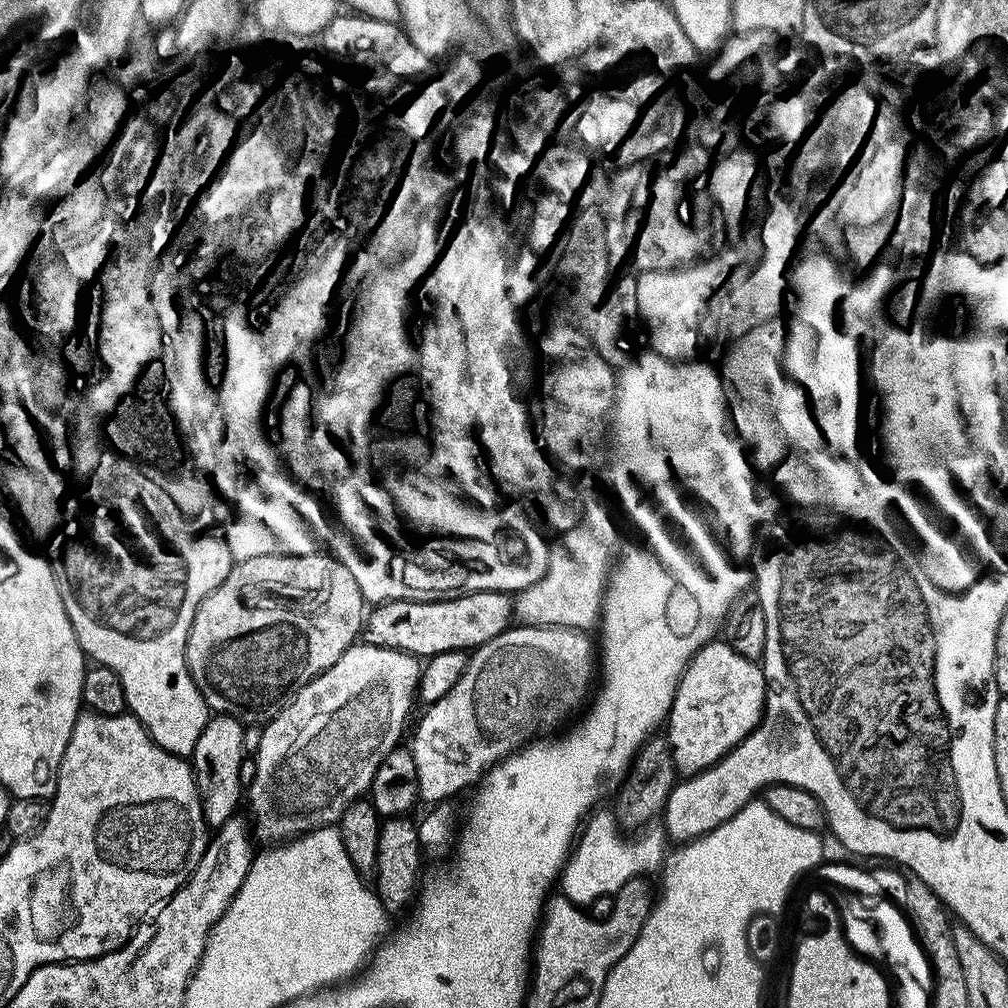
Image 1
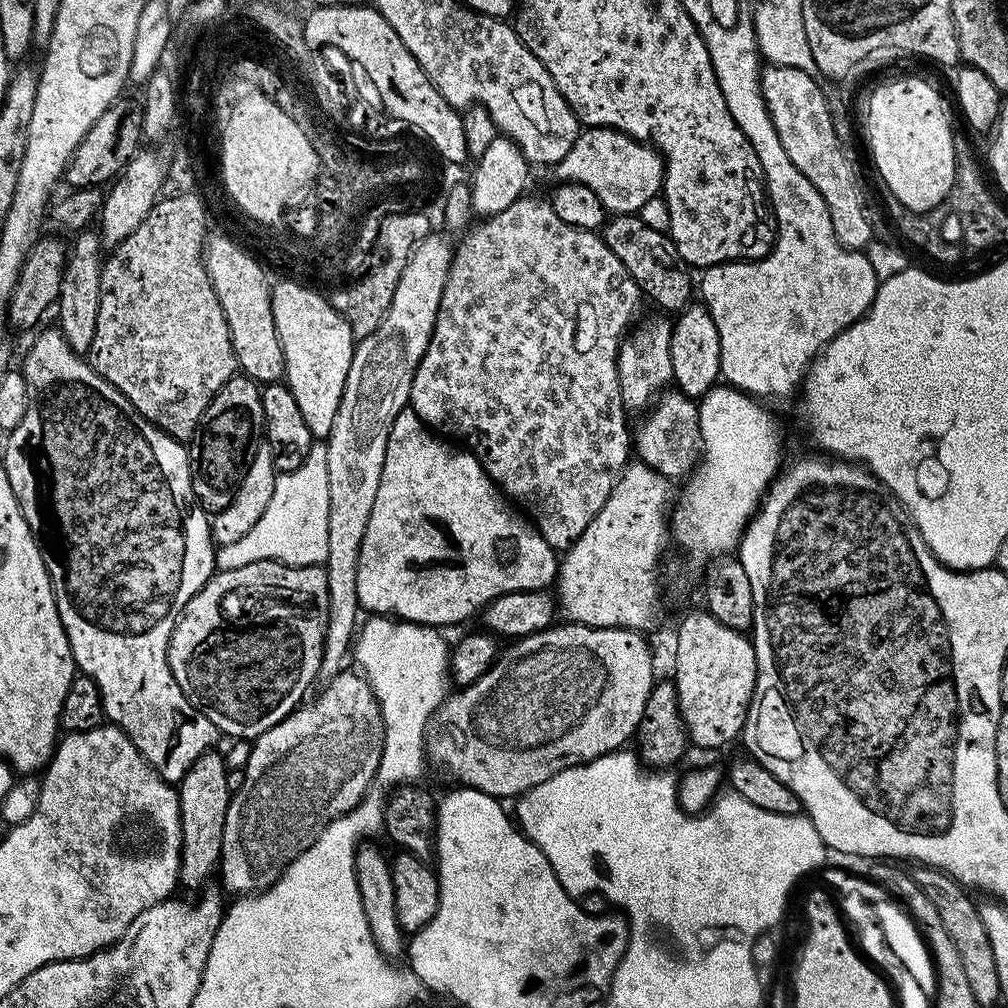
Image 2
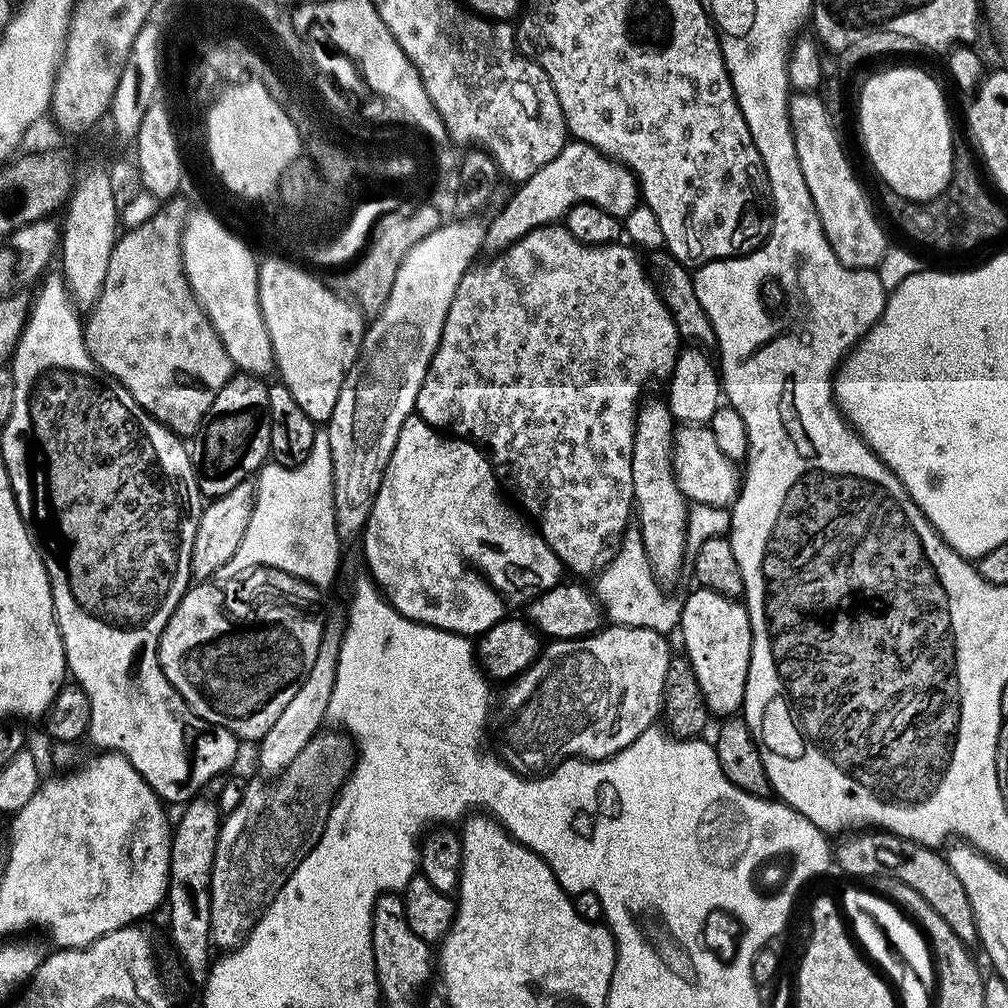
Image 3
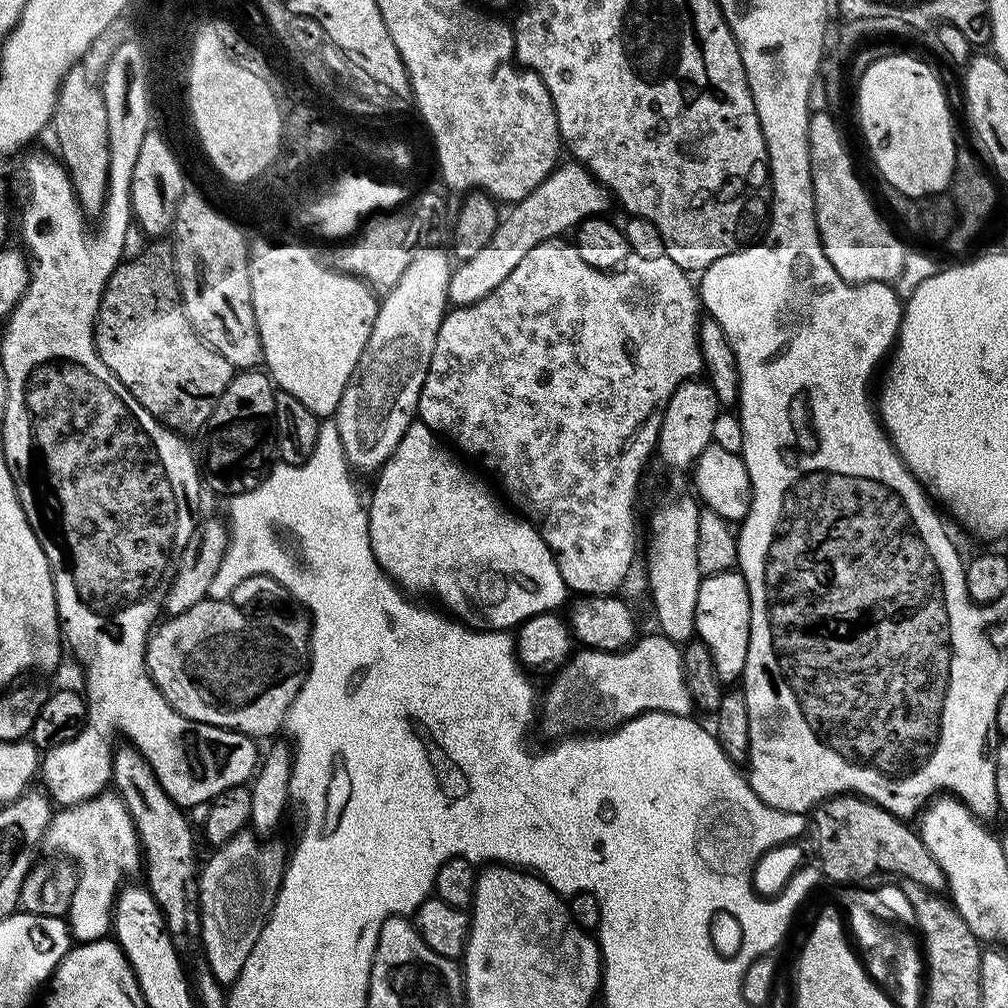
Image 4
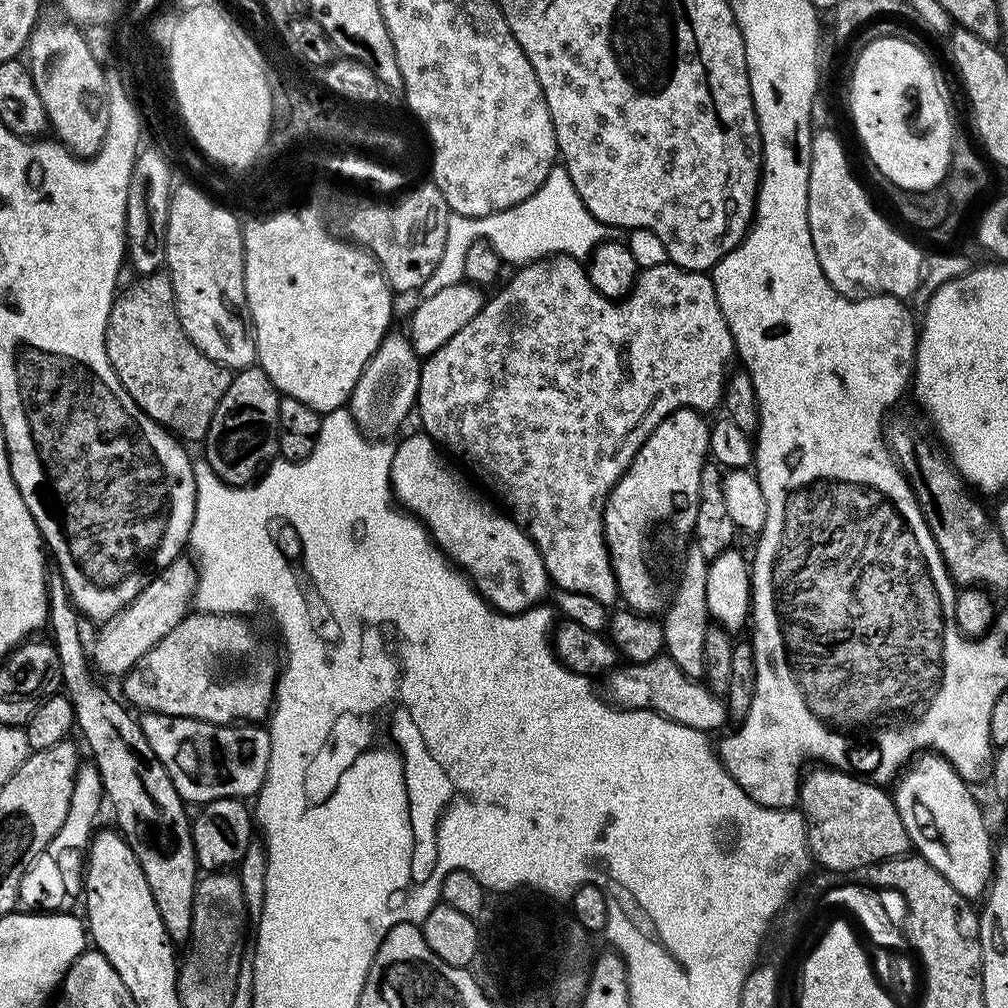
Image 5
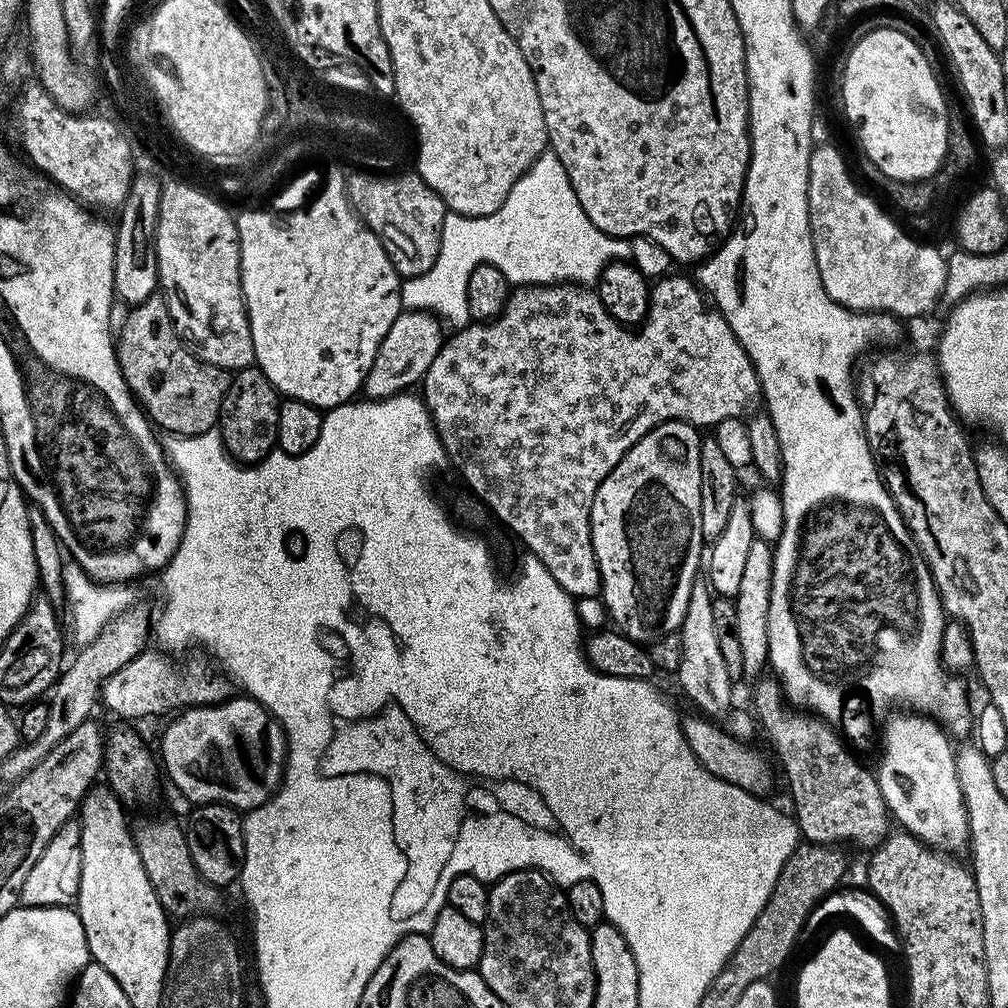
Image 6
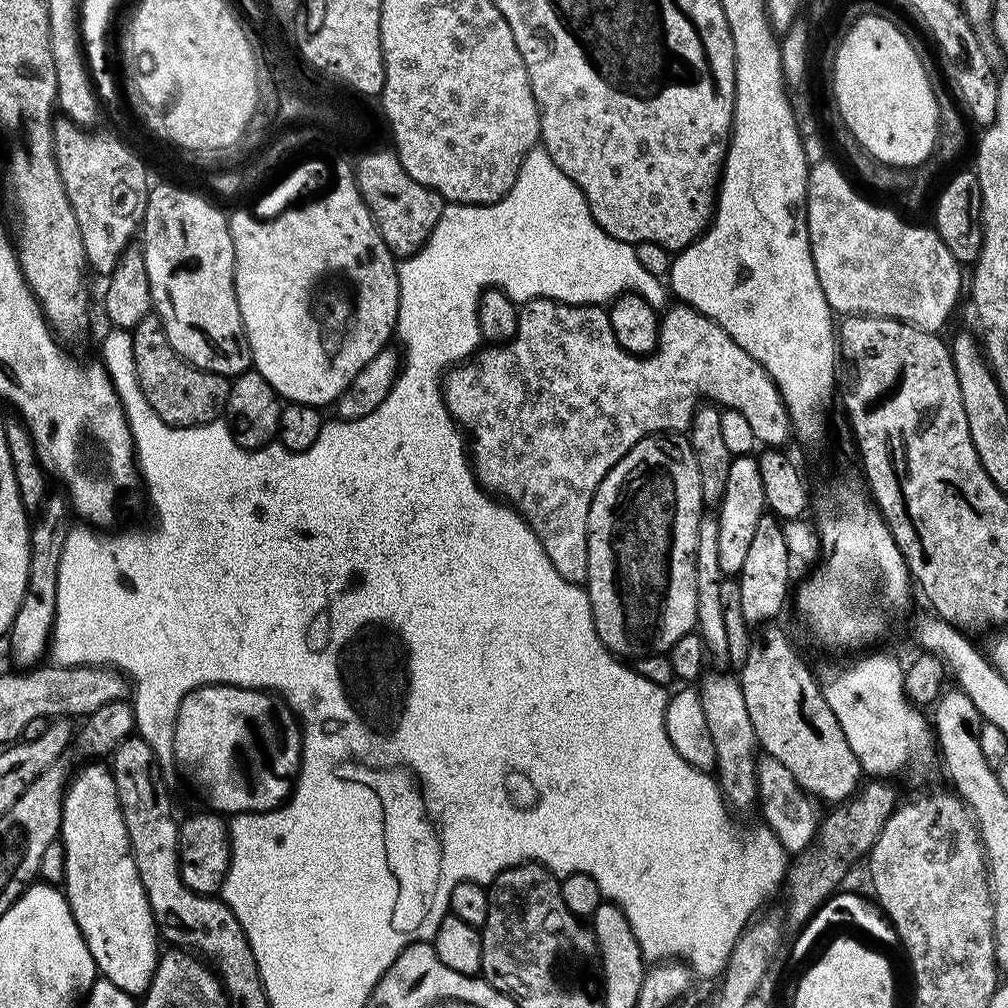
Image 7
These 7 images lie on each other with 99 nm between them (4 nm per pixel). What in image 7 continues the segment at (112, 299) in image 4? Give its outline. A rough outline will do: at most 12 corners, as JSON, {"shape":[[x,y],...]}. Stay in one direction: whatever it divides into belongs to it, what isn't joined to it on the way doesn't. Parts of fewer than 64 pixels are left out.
{"shape":[[159,316],[131,329],[146,402],[175,428],[224,416],[232,380],[170,346]]}

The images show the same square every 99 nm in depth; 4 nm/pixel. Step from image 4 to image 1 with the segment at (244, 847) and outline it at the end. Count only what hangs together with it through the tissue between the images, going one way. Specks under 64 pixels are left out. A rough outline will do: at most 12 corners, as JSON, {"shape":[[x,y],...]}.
{"shape":[[357,642],[263,725],[250,832],[335,825],[401,743],[421,661]]}

